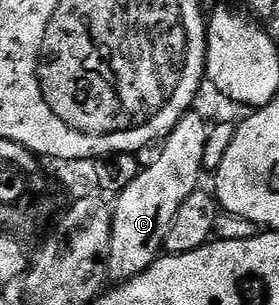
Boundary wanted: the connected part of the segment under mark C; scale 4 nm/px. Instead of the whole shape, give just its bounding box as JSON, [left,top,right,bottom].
[108,112,210,283]

